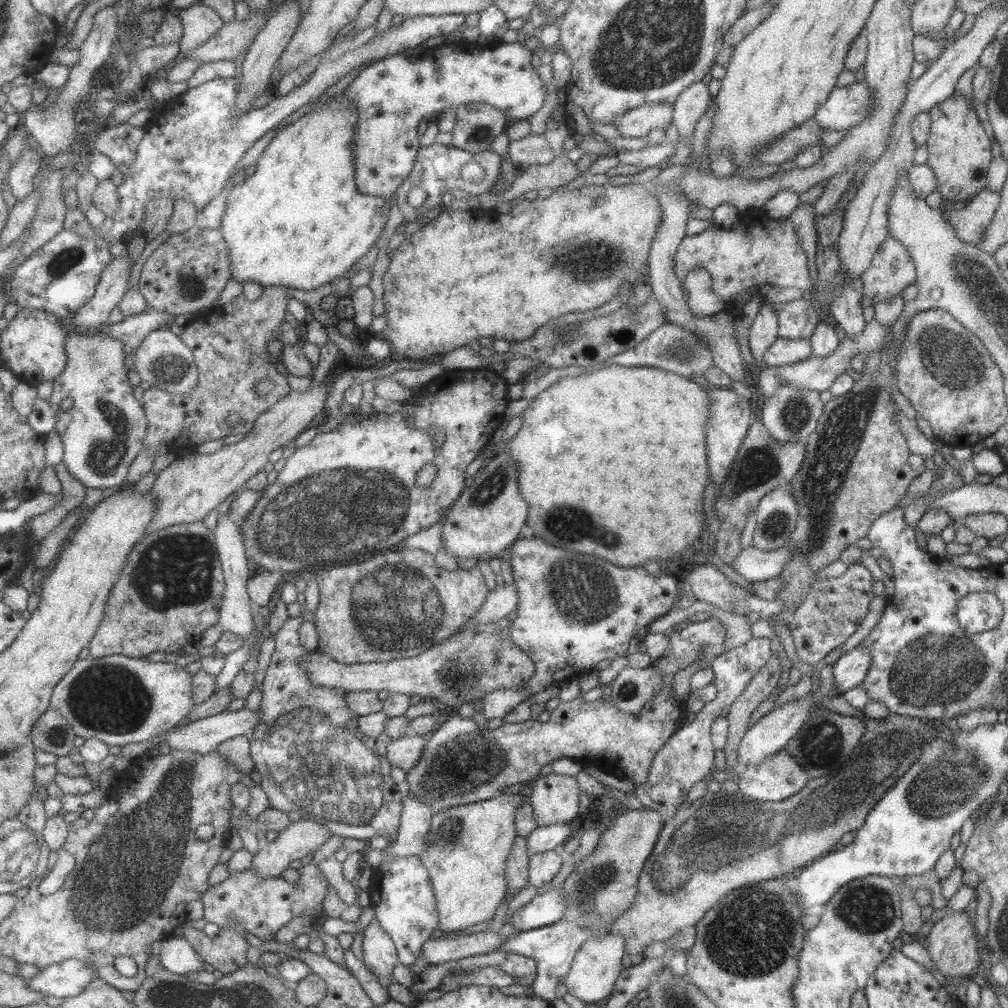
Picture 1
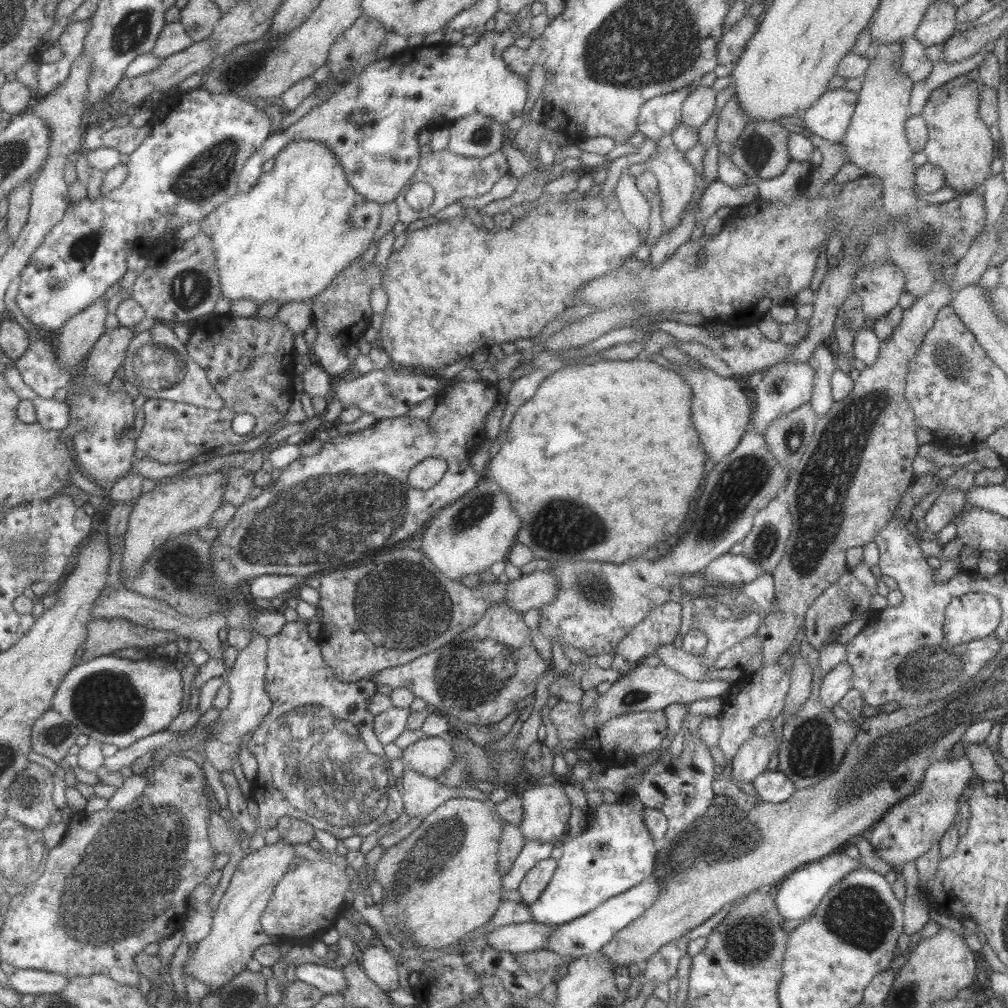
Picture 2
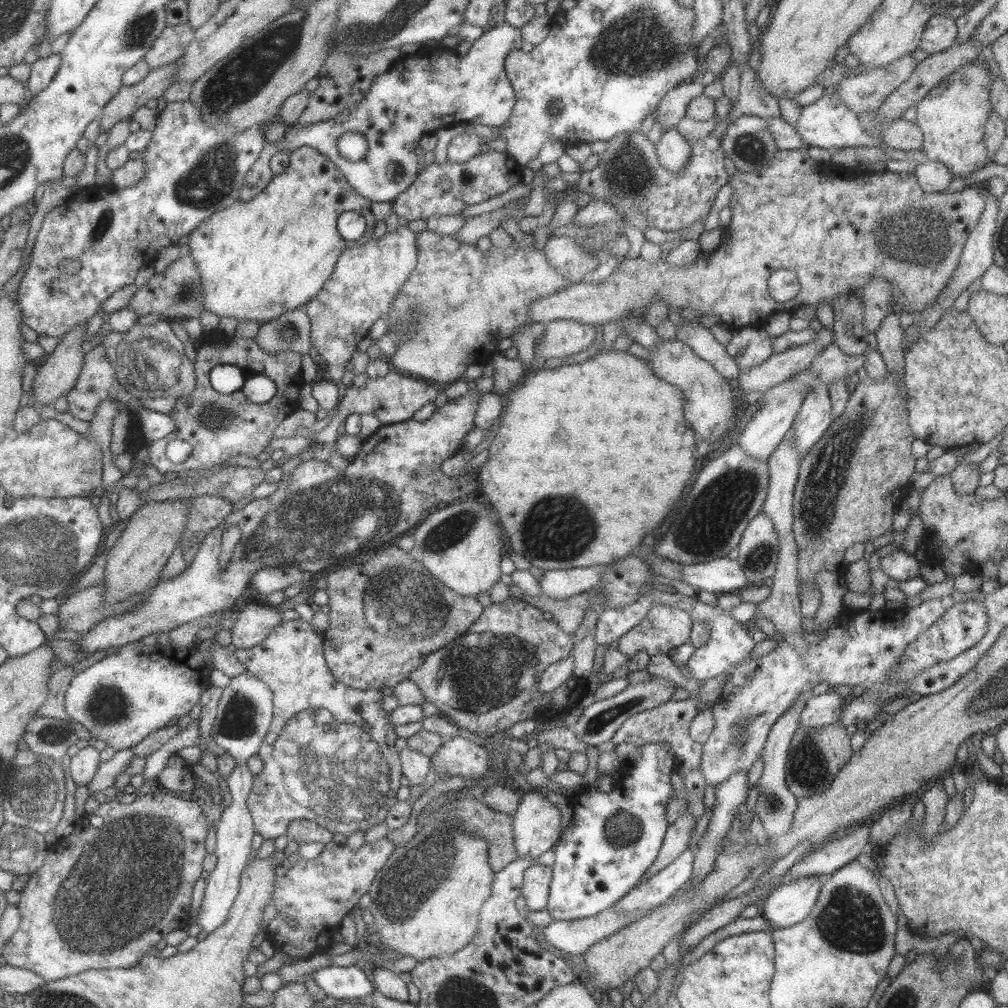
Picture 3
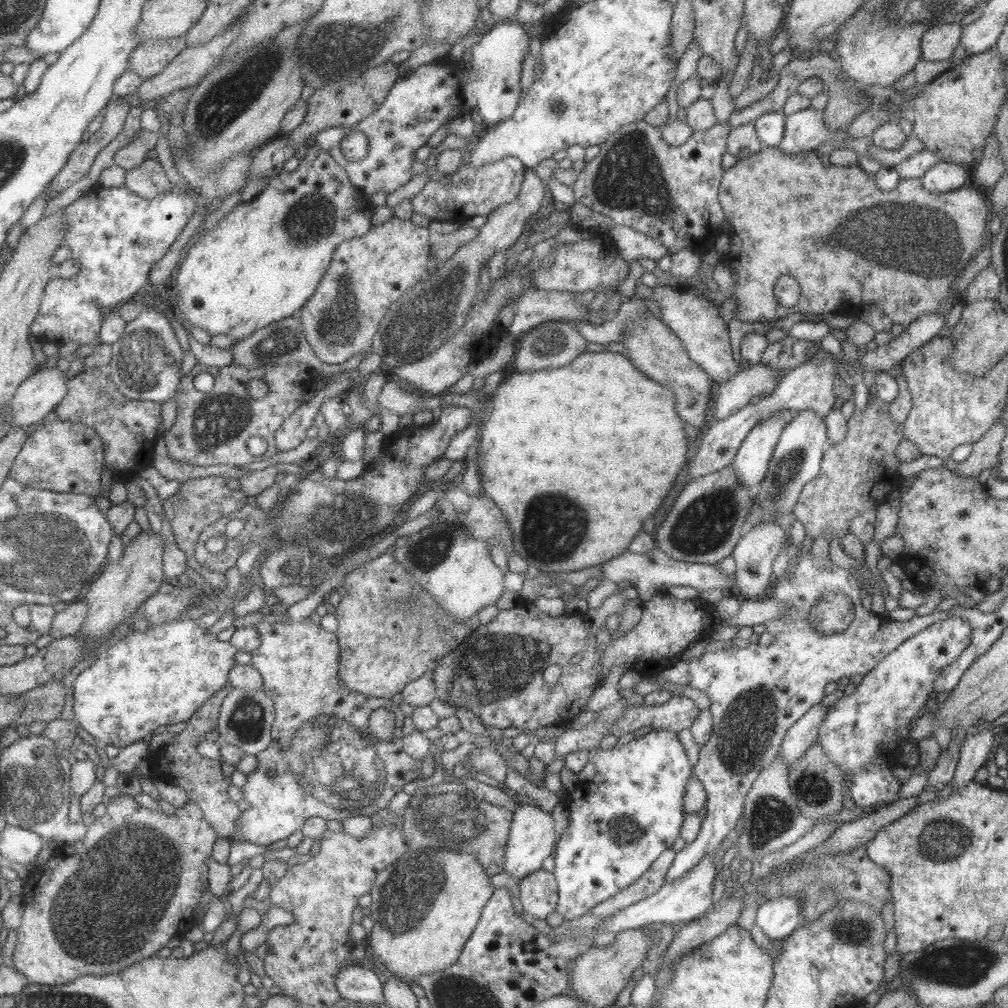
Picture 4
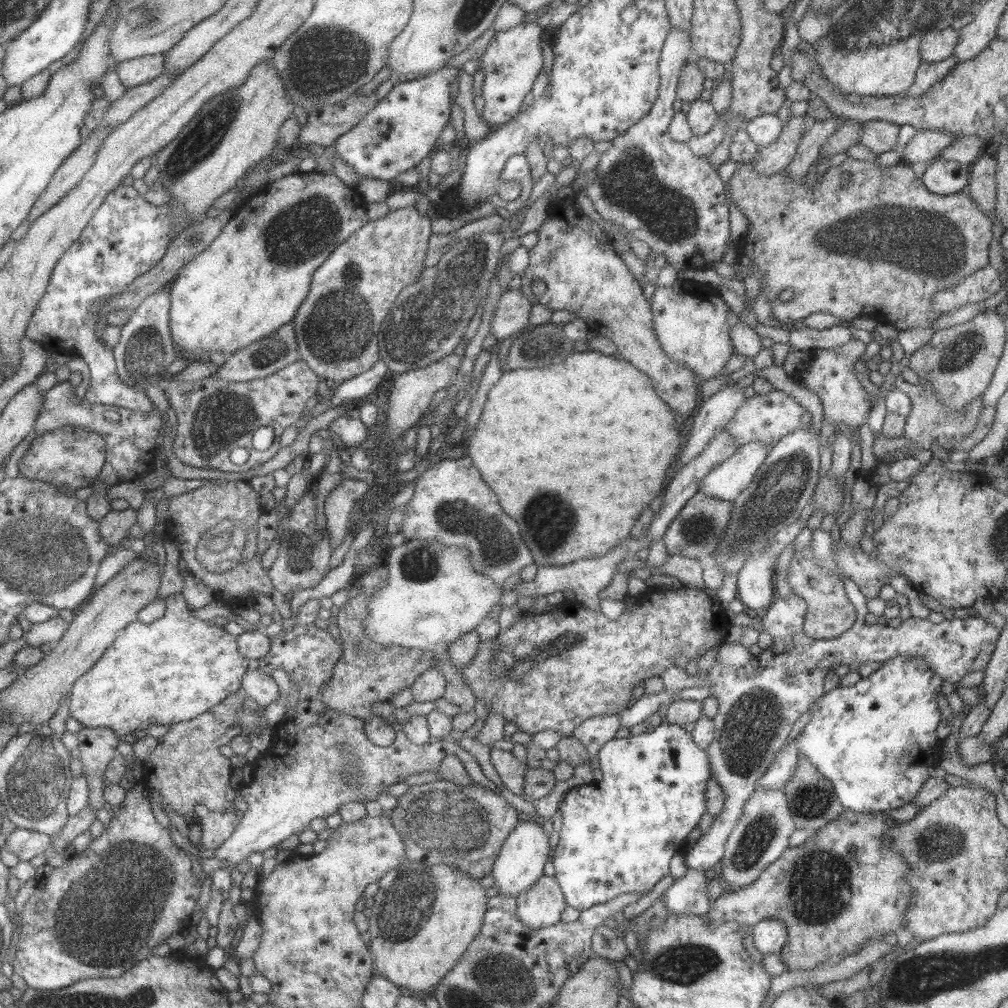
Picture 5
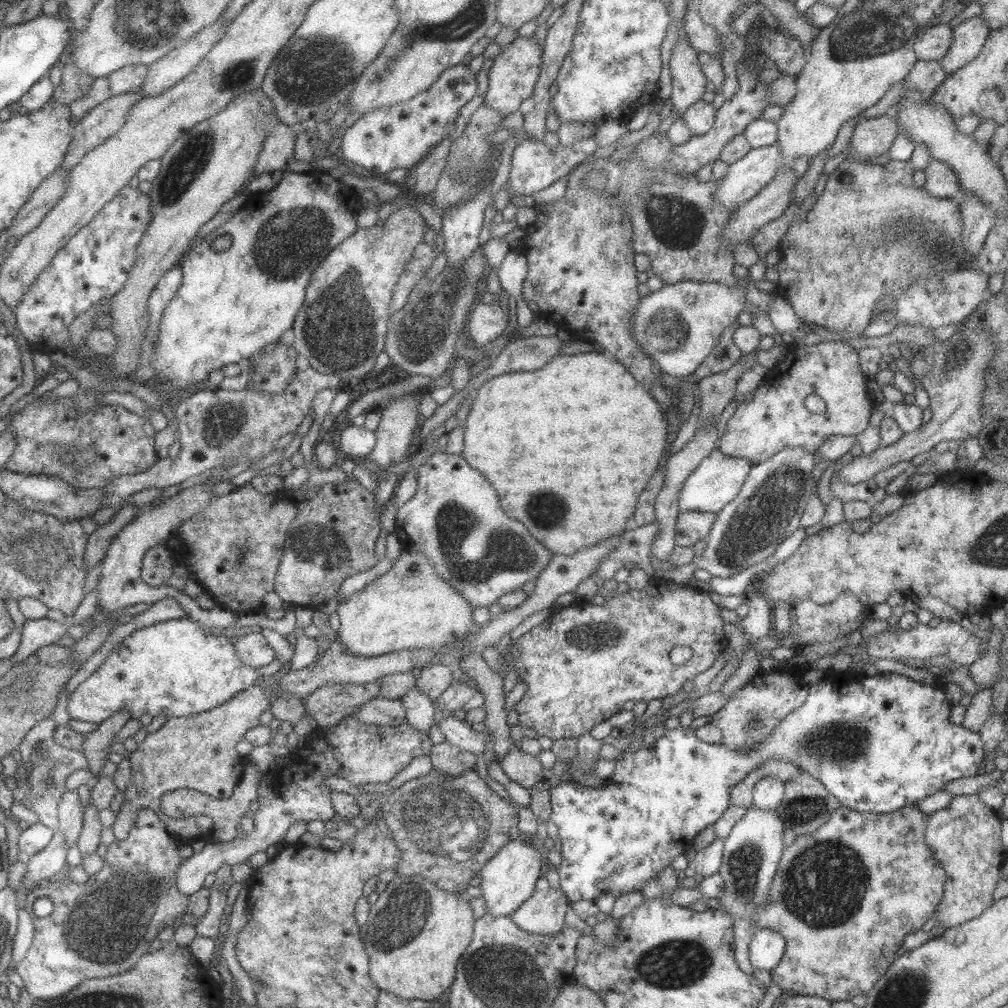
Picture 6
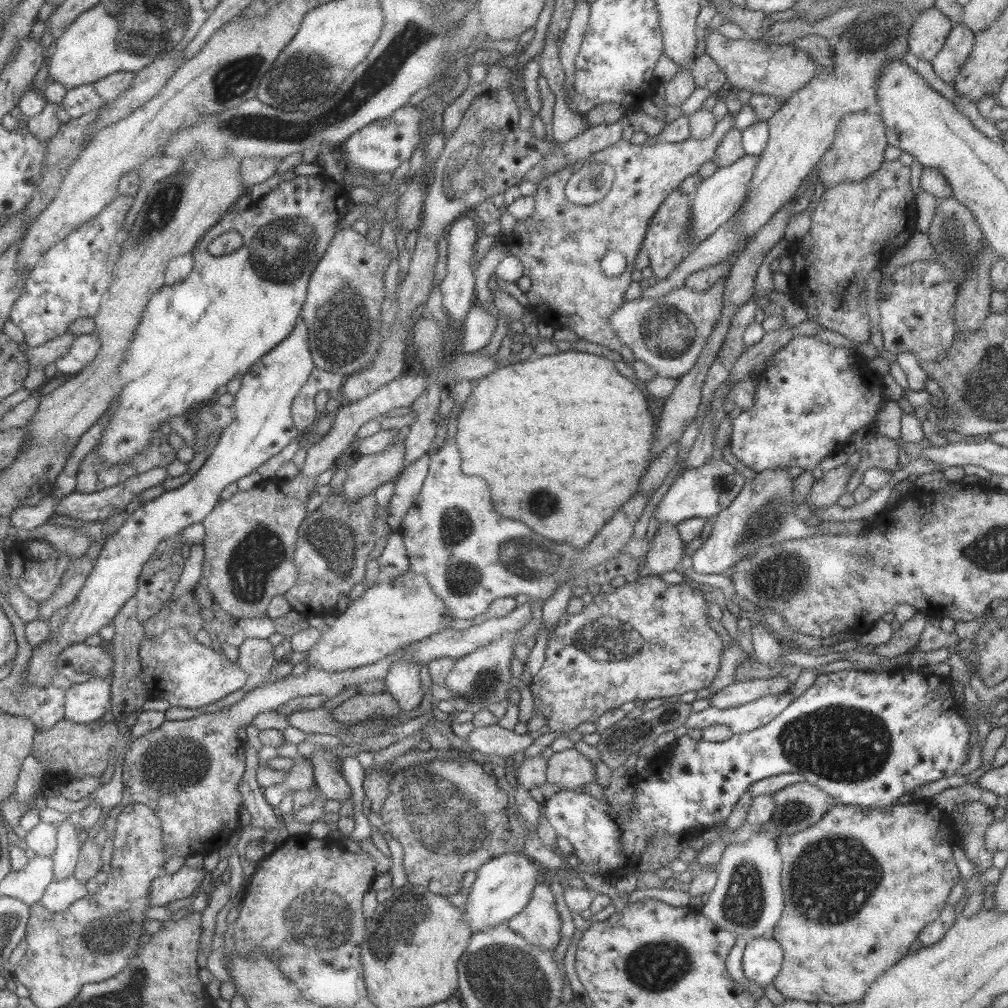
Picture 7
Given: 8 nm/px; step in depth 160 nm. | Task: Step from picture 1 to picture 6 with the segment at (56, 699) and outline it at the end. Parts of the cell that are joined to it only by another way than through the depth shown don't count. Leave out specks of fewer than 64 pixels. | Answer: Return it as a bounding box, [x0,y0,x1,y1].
[66,618,265,725]

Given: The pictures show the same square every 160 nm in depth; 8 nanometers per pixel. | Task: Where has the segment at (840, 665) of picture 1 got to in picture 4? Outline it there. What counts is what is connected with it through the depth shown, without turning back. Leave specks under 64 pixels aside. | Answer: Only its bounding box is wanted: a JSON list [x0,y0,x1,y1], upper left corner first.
[780,701,827,768]

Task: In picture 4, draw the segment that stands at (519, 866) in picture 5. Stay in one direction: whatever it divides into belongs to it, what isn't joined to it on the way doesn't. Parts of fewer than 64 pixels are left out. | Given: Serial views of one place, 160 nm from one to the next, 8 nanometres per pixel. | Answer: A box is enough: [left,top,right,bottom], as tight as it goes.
[503,801,559,880]

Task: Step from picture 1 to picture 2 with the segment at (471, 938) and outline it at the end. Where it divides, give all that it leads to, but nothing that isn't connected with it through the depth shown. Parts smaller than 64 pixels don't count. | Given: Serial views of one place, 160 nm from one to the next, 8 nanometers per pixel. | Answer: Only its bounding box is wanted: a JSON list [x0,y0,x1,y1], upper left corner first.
[487,921,555,954]

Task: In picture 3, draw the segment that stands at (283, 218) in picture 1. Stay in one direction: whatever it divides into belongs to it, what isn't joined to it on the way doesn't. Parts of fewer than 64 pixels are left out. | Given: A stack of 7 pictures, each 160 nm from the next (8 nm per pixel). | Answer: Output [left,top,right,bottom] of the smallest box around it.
[185,146,376,322]

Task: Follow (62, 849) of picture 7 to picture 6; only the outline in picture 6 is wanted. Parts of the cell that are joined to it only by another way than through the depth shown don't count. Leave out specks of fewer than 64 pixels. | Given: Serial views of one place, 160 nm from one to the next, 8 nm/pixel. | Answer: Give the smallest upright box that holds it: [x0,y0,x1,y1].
[58,789,84,850]

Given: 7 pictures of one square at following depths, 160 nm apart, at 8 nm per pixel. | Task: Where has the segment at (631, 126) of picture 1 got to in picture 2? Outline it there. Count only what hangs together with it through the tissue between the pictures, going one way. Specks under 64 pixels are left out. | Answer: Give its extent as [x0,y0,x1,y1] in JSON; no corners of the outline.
[636,71,715,141]

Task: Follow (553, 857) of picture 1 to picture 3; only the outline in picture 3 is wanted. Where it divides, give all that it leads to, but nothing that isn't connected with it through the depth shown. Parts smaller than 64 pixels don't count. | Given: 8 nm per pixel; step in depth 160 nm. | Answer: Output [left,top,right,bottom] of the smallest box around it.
[520,862,552,912]

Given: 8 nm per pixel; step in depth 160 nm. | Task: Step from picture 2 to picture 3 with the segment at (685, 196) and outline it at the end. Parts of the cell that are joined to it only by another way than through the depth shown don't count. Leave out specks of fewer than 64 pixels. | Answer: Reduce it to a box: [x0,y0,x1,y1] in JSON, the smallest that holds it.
[653,127,690,172]

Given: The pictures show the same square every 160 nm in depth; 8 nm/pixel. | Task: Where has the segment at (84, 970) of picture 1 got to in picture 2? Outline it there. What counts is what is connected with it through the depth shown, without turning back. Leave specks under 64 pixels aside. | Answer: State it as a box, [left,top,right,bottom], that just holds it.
[7,968,68,994]

